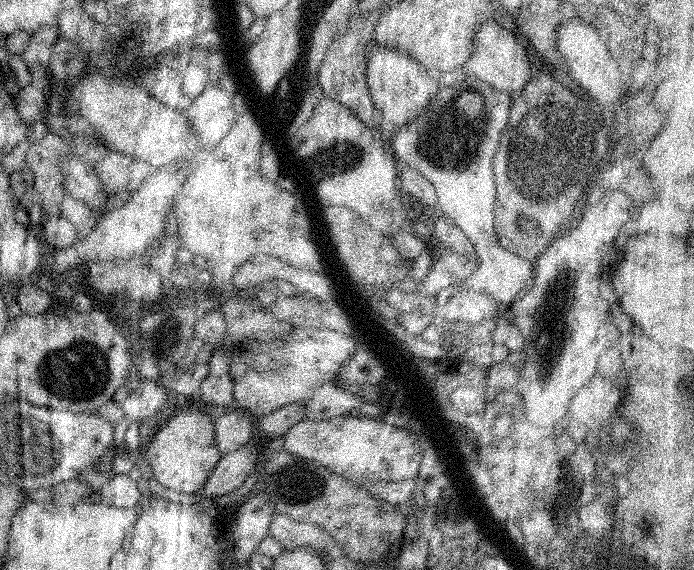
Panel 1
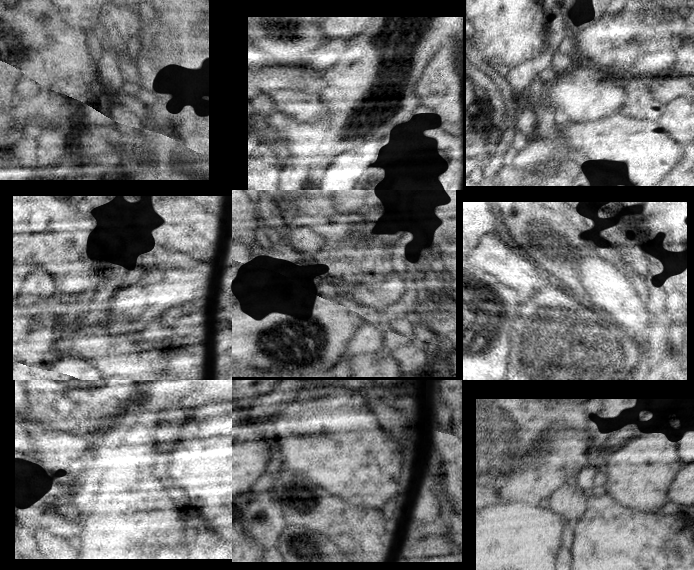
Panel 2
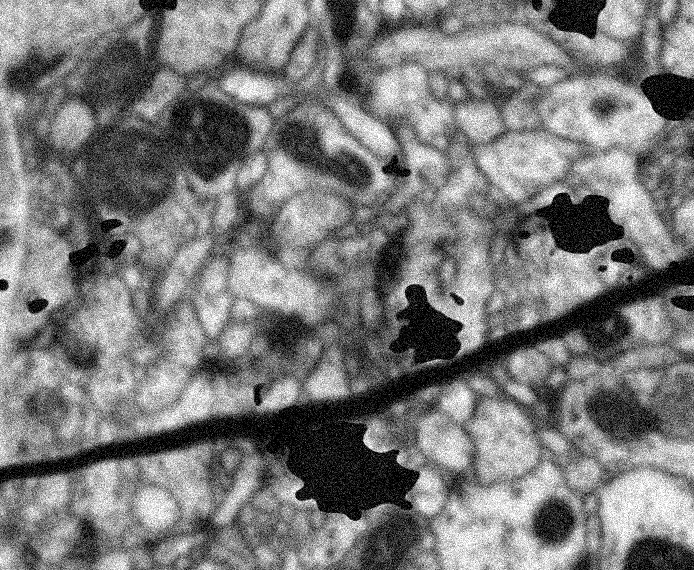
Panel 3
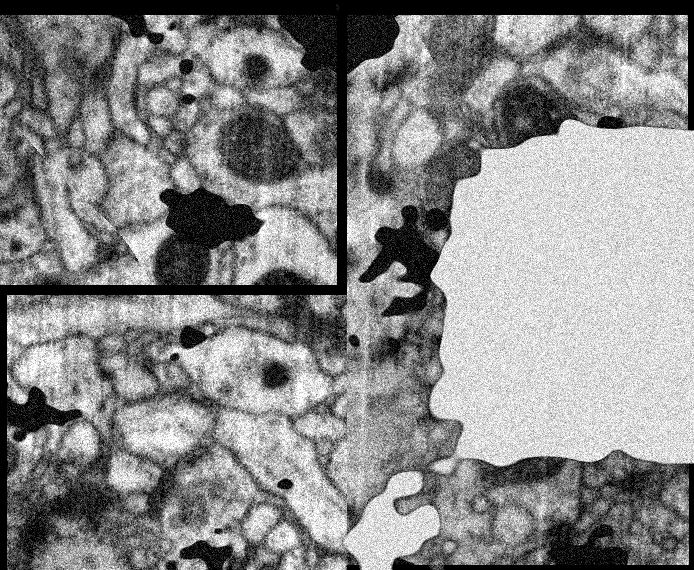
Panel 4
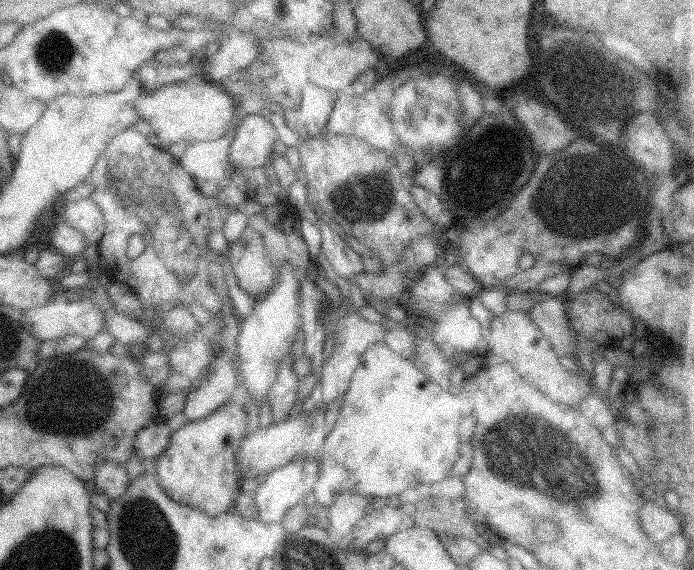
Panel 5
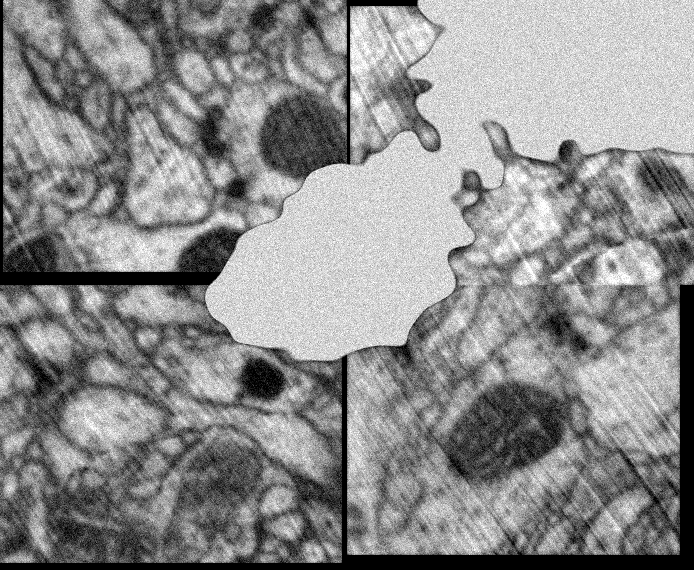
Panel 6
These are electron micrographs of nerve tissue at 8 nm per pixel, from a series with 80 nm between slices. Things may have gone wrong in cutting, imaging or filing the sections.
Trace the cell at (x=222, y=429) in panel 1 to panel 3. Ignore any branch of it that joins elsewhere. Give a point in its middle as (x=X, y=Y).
(x=459, y=400)

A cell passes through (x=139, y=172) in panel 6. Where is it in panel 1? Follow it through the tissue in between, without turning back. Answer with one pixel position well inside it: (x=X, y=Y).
(x=180, y=454)

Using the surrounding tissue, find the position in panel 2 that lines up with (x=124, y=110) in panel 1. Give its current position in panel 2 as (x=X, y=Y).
(x=592, y=131)

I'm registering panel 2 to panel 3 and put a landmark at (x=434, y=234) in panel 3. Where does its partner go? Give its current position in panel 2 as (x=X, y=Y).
(x=59, y=241)

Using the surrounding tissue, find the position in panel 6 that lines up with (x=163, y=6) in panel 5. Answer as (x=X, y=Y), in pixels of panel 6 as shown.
(x=140, y=319)

